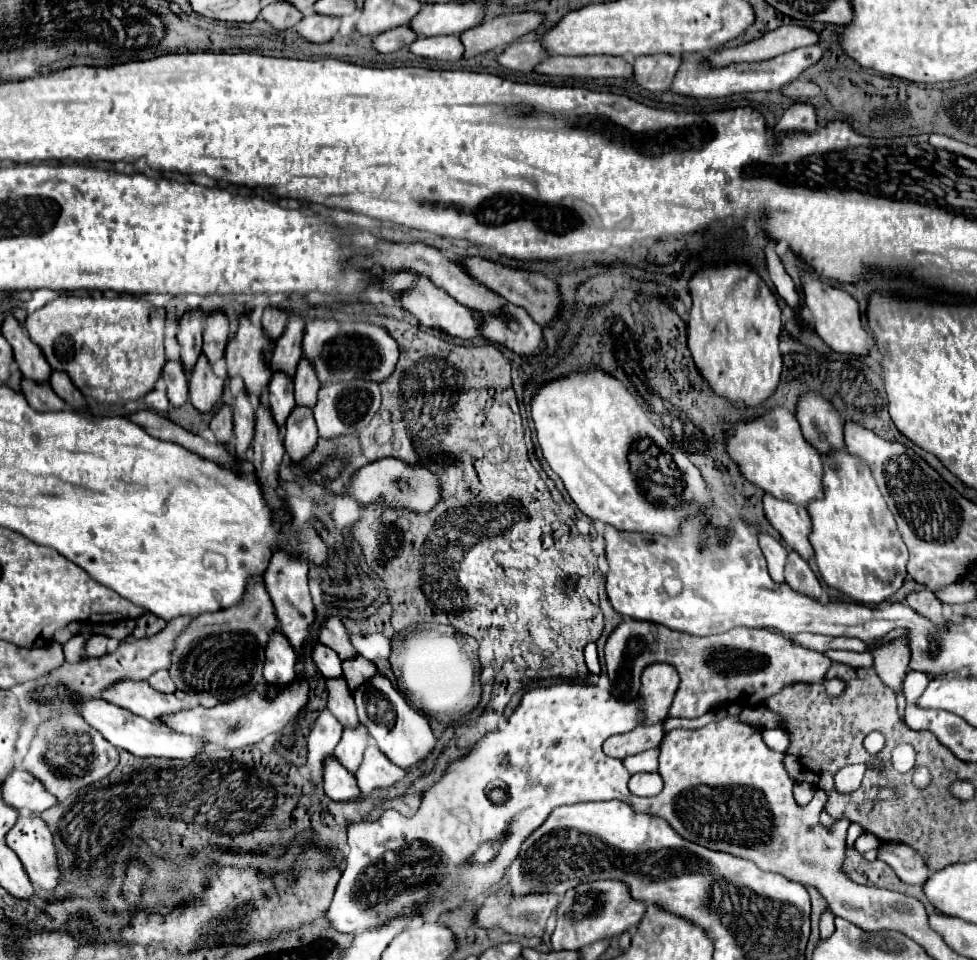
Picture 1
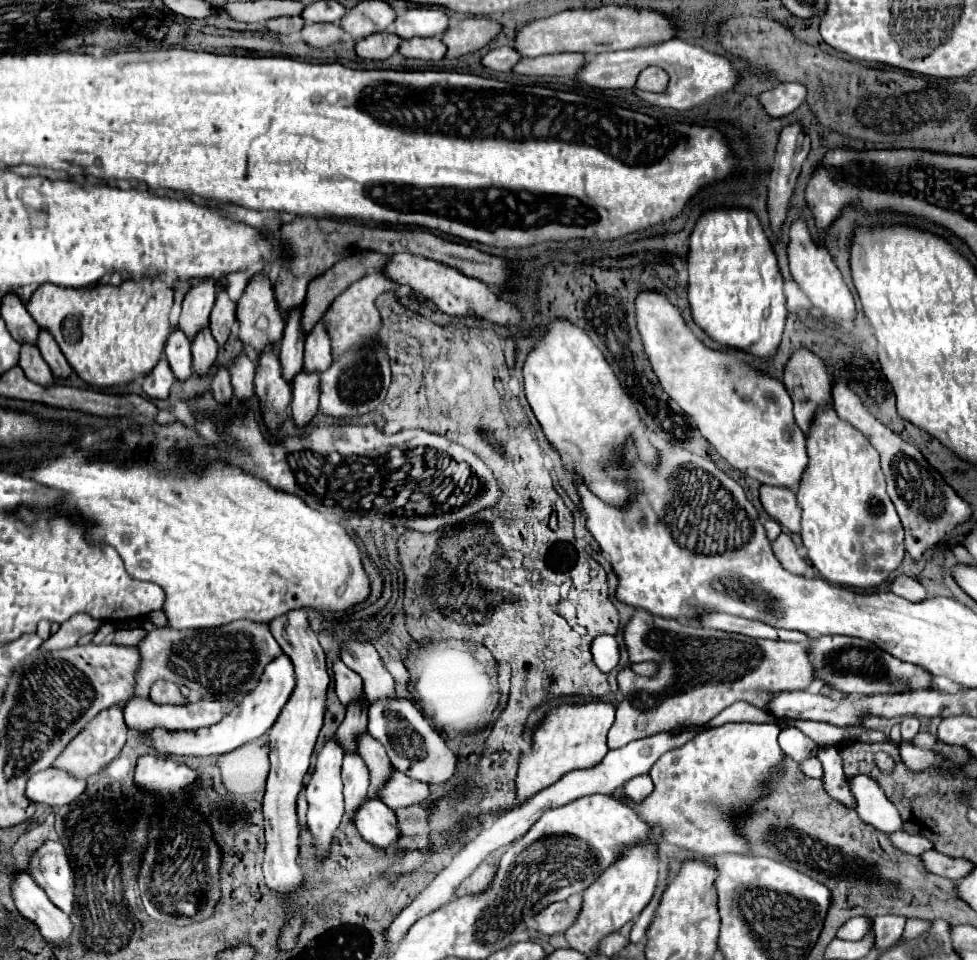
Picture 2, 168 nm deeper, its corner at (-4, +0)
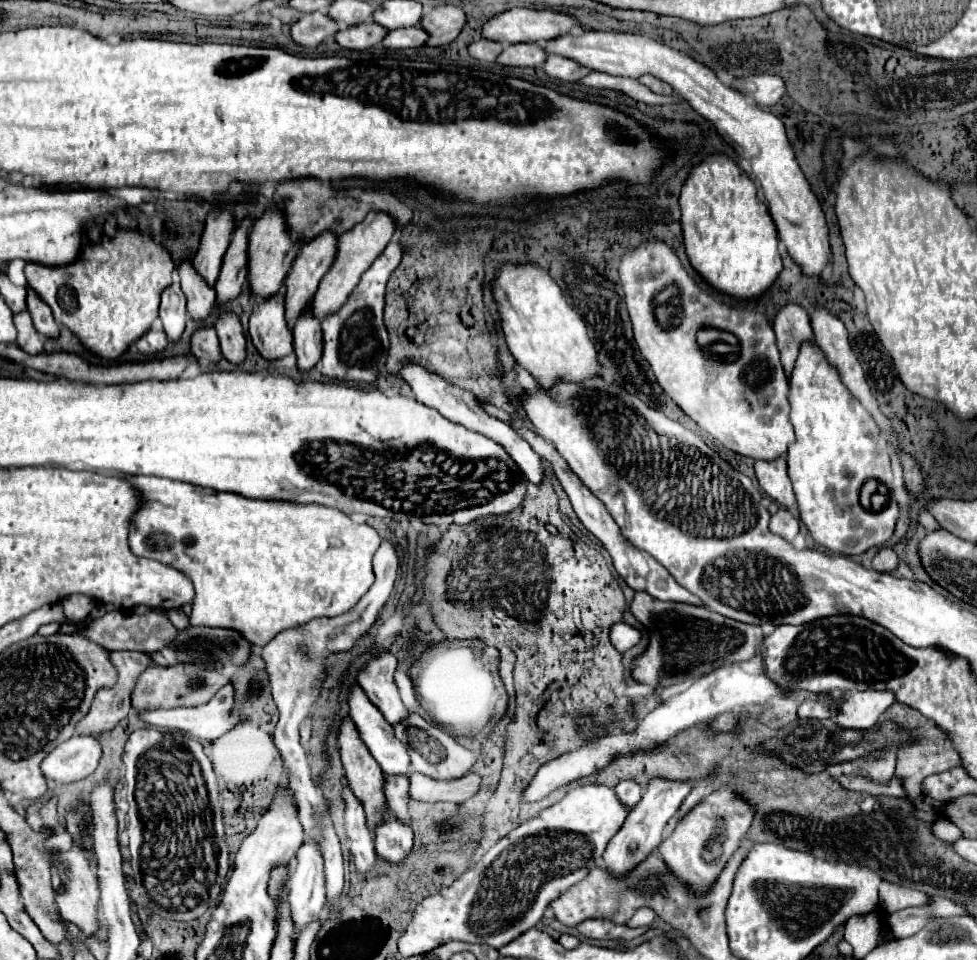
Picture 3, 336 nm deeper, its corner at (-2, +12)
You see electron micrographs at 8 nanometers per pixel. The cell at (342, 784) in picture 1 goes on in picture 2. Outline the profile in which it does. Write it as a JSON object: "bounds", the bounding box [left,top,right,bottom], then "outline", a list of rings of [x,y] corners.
{"bounds":[355,800,397,850],"outline":[[[367,800],[355,816],[355,826],[365,842],[379,850],[397,842],[397,816],[387,804],[381,804],[381,800]]]}

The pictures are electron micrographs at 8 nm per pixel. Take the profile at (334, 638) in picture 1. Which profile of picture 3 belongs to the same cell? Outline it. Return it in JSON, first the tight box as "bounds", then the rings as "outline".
{"bounds":[357,650,407,724],"outline":[[[383,650],[377,658],[369,660],[367,666],[359,672],[357,682],[365,690],[367,698],[383,712],[385,720],[395,724],[395,720],[403,720],[407,716],[407,708],[401,702],[397,686],[393,682],[393,672],[397,666],[397,658]]]}

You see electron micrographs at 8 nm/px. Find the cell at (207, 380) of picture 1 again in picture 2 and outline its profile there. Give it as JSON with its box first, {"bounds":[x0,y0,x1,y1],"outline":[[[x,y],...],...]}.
{"bounds":[191,328,217,374],"outline":[[[207,328],[197,332],[197,336],[191,340],[191,352],[193,352],[193,370],[197,374],[209,374],[215,358],[217,358],[217,342],[213,340],[213,334]]]}

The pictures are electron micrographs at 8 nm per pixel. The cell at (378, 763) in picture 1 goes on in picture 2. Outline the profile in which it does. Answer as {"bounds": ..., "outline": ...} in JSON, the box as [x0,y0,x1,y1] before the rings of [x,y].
{"bounds":[381,770,431,810],"outline":[[[393,770],[389,782],[381,788],[381,800],[393,810],[421,804],[423,800],[429,798],[429,794],[431,788],[425,782],[417,782],[397,770]]]}

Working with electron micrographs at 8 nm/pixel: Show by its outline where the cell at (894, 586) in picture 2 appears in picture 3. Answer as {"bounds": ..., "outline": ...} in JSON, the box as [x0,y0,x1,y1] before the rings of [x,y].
{"bounds":[873,548,899,574],"outline":[[[881,548],[881,550],[877,552],[877,556],[873,558],[873,570],[877,570],[877,572],[889,574],[889,572],[893,572],[897,566],[899,566],[899,558],[897,558],[897,554],[895,554],[891,548]]]}

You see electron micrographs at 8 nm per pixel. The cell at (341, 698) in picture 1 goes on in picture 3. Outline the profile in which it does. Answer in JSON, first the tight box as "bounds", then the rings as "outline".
{"bounds":[383,774,409,824],"outline":[[[385,774],[385,784],[383,784],[383,794],[387,800],[387,806],[401,818],[405,824],[409,824],[407,816],[407,776],[405,774]]]}

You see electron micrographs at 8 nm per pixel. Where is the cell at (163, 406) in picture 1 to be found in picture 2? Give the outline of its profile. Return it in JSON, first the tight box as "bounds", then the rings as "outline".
{"bounds":[143,356,175,400],"outline":[[[161,356],[161,360],[153,368],[153,372],[149,372],[149,376],[143,378],[143,390],[151,398],[165,400],[169,396],[169,390],[171,390],[173,382],[175,382],[175,376],[169,368],[169,362],[165,360],[165,356]]]}

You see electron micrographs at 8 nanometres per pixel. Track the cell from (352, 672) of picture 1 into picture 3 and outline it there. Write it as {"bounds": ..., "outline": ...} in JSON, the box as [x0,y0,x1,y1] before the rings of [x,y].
{"bounds":[337,718,387,830],"outline":[[[345,718],[341,722],[341,726],[339,726],[337,748],[339,748],[339,756],[341,756],[341,762],[343,762],[343,768],[345,768],[349,786],[355,792],[355,796],[363,802],[365,812],[367,812],[367,826],[373,830],[379,824],[379,820],[381,820],[379,806],[383,804],[383,808],[387,808],[387,804],[383,802],[383,790],[381,790],[383,788],[383,770],[379,768],[379,764],[375,764],[375,758],[367,750],[367,744],[363,742],[359,730],[355,728],[355,724],[349,718]]]}

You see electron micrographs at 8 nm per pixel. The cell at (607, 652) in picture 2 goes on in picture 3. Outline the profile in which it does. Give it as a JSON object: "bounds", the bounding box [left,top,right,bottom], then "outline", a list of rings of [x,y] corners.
{"bounds":[609,622,641,654],"outline":[[[617,622],[617,624],[613,624],[611,630],[609,630],[609,640],[611,640],[613,648],[615,648],[617,652],[621,652],[621,654],[623,654],[625,650],[633,648],[633,646],[639,642],[639,636],[641,636],[639,630],[627,626],[625,622]]]}

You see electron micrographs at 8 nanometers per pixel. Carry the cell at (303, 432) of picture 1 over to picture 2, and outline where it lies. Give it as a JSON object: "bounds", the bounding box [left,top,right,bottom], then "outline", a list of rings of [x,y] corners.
{"bounds":[293,372,319,426],"outline":[[[299,372],[293,378],[293,420],[297,426],[305,426],[315,412],[319,410],[319,374],[317,372]]]}

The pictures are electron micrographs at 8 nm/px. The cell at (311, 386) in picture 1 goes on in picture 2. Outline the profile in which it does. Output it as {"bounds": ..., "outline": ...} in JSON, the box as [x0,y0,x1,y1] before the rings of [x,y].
{"bounds":[303,318,333,372],"outline":[[[321,318],[315,326],[313,332],[307,334],[305,342],[305,364],[303,368],[307,372],[323,372],[329,368],[333,362],[331,358],[331,344],[329,344],[329,332],[325,332],[325,320]]]}

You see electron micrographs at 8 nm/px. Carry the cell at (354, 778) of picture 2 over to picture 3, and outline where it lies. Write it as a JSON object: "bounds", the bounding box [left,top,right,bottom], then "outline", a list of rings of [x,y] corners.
{"bounds":[341,778,377,872],"outline":[[[341,778],[341,798],[345,802],[345,832],[349,838],[349,850],[355,858],[355,866],[359,872],[367,872],[373,868],[373,862],[377,858],[373,848],[373,834],[367,828],[365,810],[363,804],[357,800],[357,796],[351,792],[347,778]]]}

